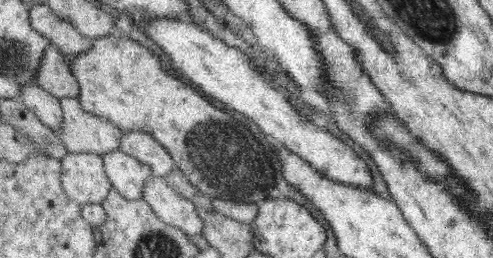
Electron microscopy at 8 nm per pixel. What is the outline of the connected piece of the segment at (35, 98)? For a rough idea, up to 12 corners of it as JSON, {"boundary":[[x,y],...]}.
{"boundary":[[39,84],[20,87],[22,102],[49,128],[63,119],[60,101]]}

